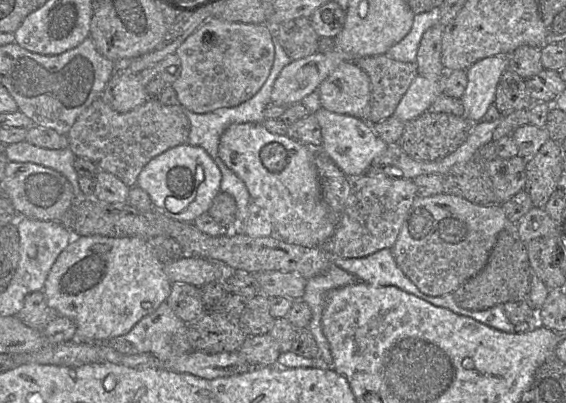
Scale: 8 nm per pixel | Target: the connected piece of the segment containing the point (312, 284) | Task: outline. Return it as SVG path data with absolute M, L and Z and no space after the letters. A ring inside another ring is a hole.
M333 265L324 273L307 280L302 301L311 310L312 317L307 329L312 333L319 349L320 358L328 365L333 364L329 343L321 326L326 298L331 291L360 282L354 275Z

